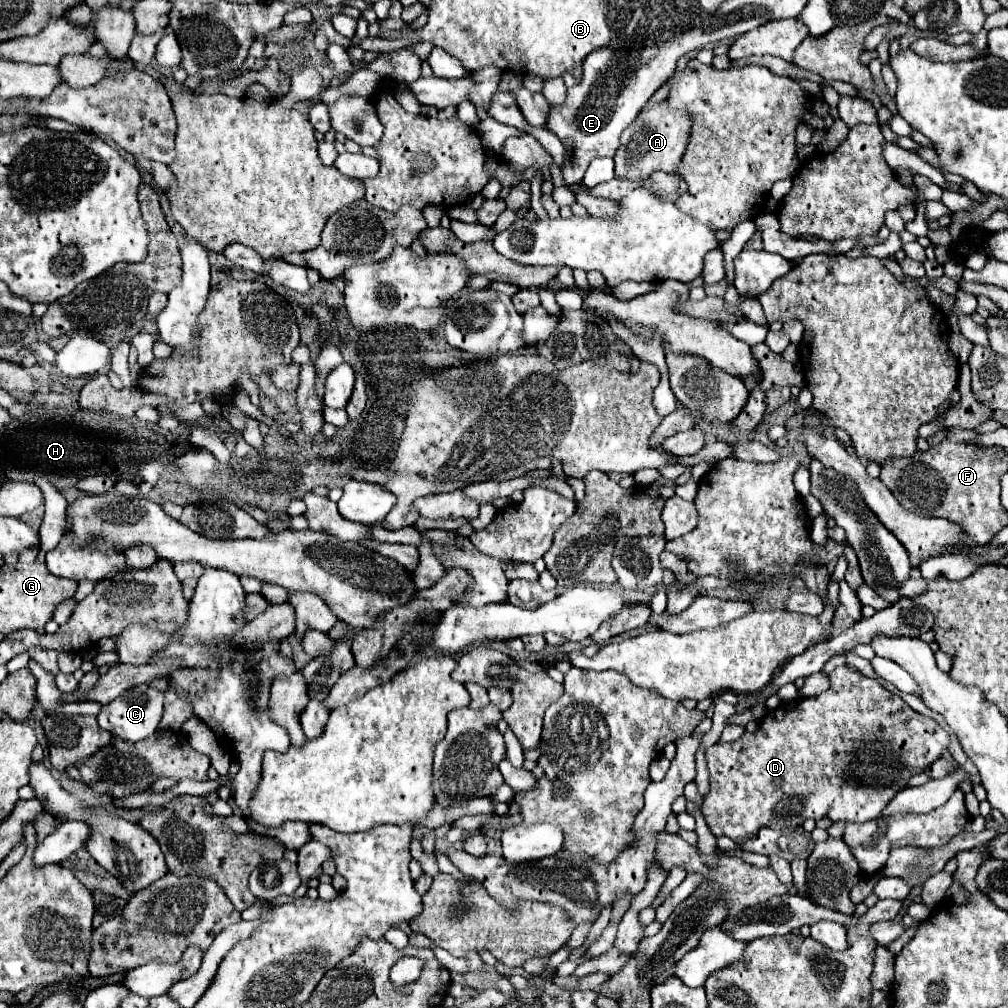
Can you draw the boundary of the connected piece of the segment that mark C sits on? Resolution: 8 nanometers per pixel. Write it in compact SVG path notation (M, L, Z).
M137 685L129 691L123 691L111 703L103 705L101 713L97 715L97 721L99 721L101 729L113 733L115 737L121 737L129 743L137 743L155 733L155 729L161 721L161 715L163 715L163 693L149 685Z

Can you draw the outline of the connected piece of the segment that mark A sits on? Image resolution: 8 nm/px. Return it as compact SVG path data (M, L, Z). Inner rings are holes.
M661 101L639 117L621 133L621 145L615 153L615 177L619 179L647 179L653 171L675 173L685 153L689 139L689 115L669 111L667 103Z

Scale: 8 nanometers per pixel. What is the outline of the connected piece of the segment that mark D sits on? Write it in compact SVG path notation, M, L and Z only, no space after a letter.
M843 665L843 667L837 667L831 675L831 687L827 691L823 691L821 695L815 695L815 697L799 697L797 701L783 701L775 711L767 711L765 713L765 719L759 721L759 727L755 733L749 733L745 731L739 739L735 741L729 741L729 743L717 743L713 747L707 749L705 757L707 757L707 767L709 767L709 773L711 773L711 791L709 795L705 797L705 803L703 803L703 817L711 829L711 833L715 837L729 837L733 839L735 843L743 843L751 837L755 837L759 833L759 829L763 827L771 827L771 829L785 829L785 827L797 827L797 825L803 825L805 819L823 819L823 817L829 817L833 823L837 821L855 821L855 823L865 823L865 821L871 821L871 819L879 819L881 811L887 807L887 803L893 799L893 795L897 795L897 791L905 789L905 783L909 781L909 777L921 773L927 765L931 765L935 759L939 759L945 749L947 749L947 731L943 731L943 727L933 721L931 717L925 717L925 715L919 715L917 711L913 711L899 695L887 691L877 679L869 679L867 675Z

